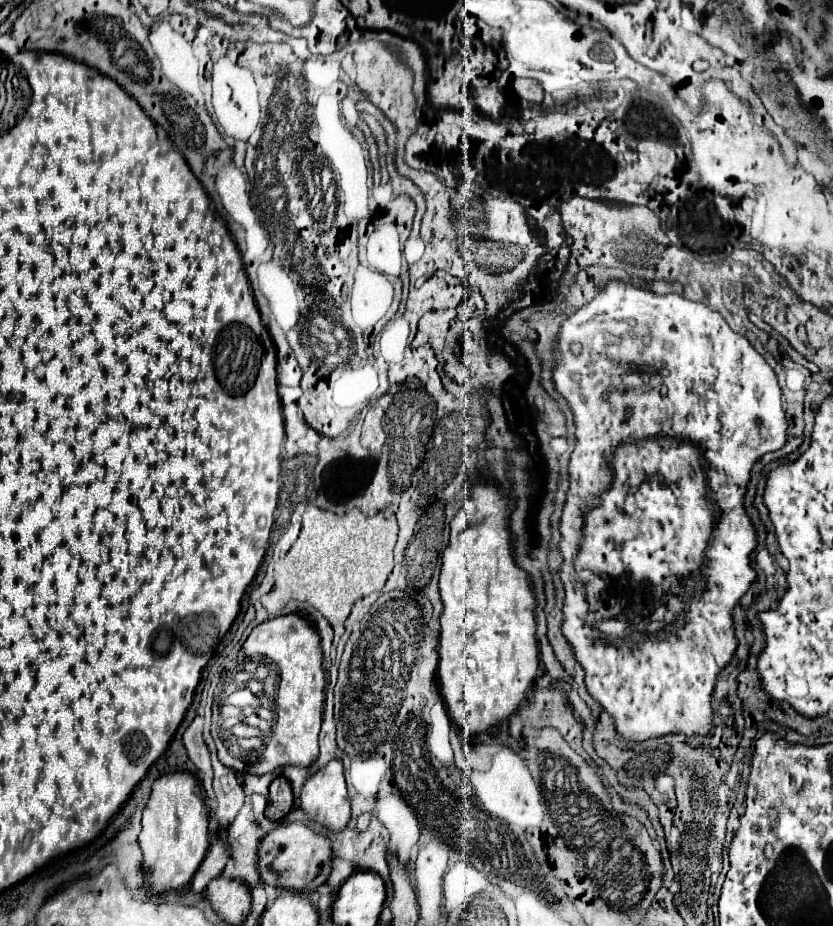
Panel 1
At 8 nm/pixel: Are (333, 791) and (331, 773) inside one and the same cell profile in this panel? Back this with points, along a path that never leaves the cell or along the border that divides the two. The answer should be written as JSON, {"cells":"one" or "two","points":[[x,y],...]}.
{"cells":"one","points":[[331,782]]}

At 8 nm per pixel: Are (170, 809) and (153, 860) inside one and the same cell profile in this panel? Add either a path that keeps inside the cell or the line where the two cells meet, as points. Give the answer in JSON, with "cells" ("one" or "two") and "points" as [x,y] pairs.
{"cells":"one","points":[[159,835]]}

